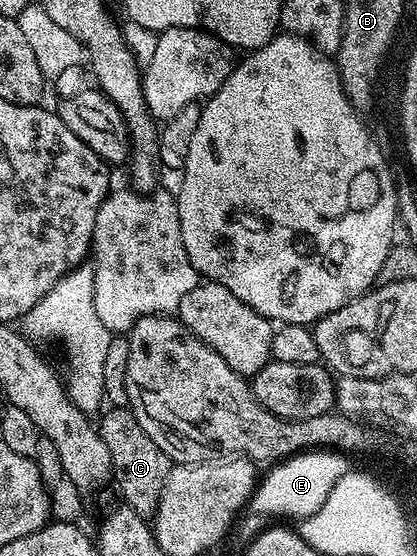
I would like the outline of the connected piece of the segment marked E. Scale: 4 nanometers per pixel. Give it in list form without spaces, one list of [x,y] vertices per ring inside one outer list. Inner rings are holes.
[[[330,450],[304,451],[274,464],[263,479],[256,484],[249,509],[265,517],[295,517],[297,521],[319,511],[327,501],[337,481],[350,472],[350,461],[344,454]]]

